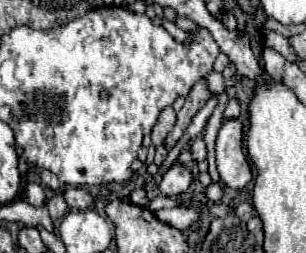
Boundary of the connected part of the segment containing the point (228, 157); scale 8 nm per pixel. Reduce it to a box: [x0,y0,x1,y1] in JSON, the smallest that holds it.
[216,119,250,189]

